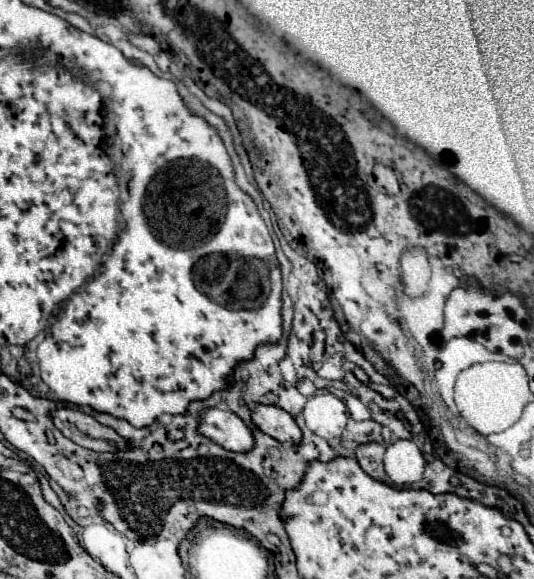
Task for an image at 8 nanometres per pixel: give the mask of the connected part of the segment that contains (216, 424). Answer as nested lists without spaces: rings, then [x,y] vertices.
[[[205,409],[199,417],[199,433],[229,451],[245,453],[253,449],[253,437],[247,425],[227,409]]]

